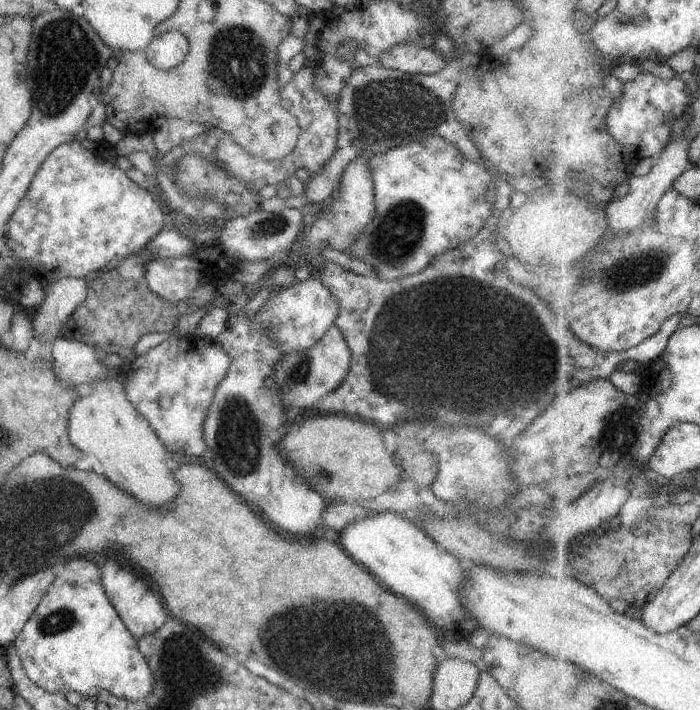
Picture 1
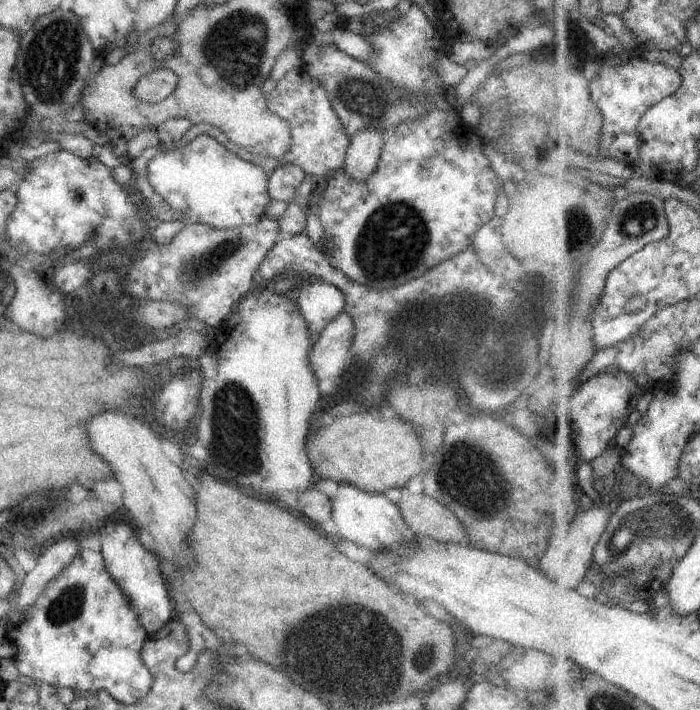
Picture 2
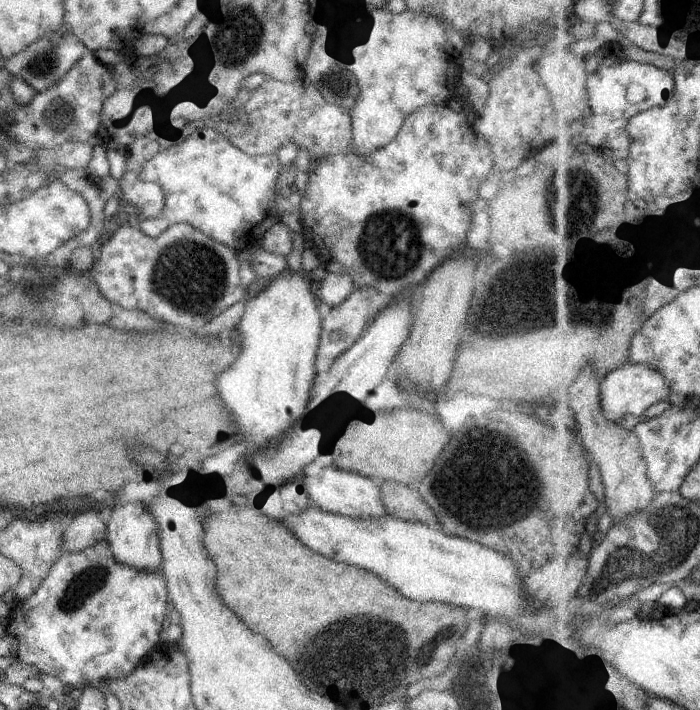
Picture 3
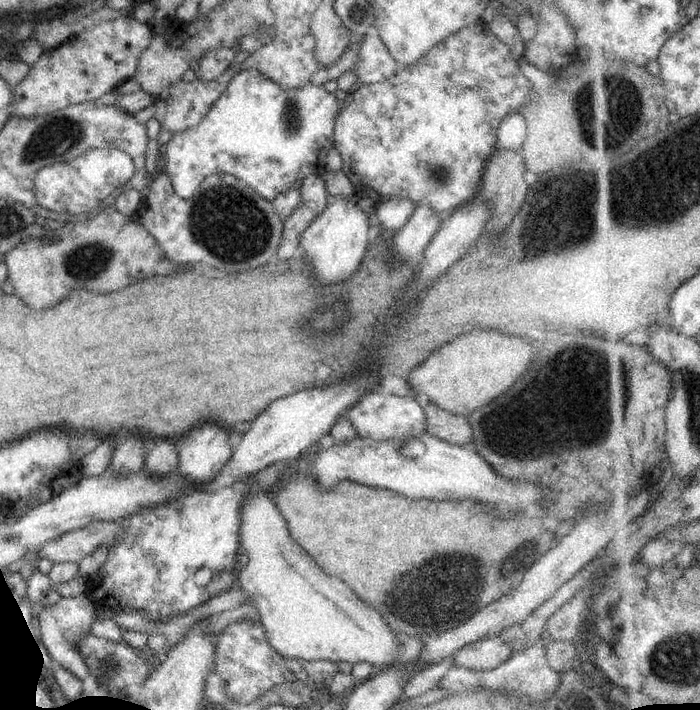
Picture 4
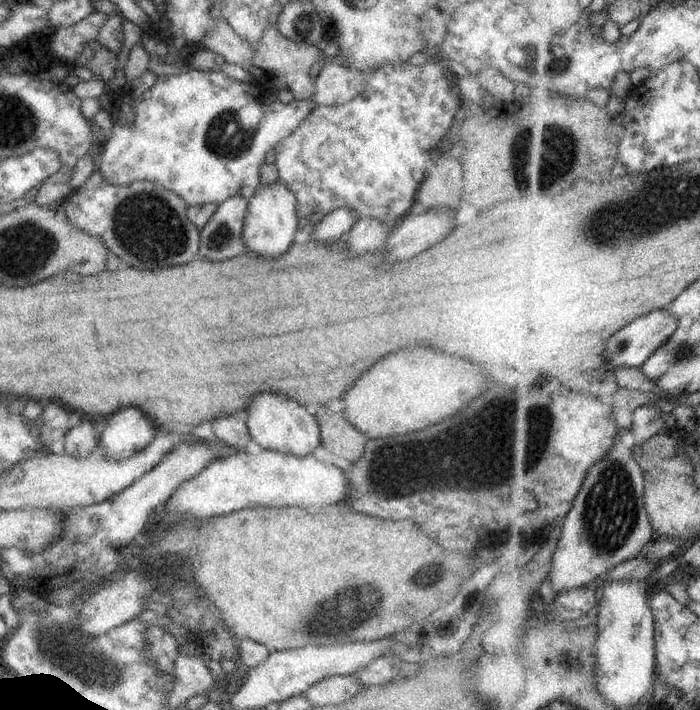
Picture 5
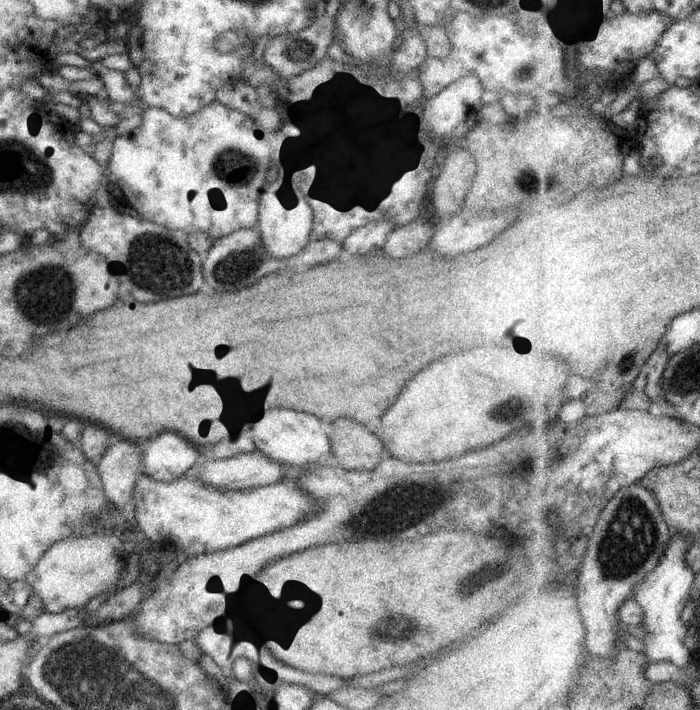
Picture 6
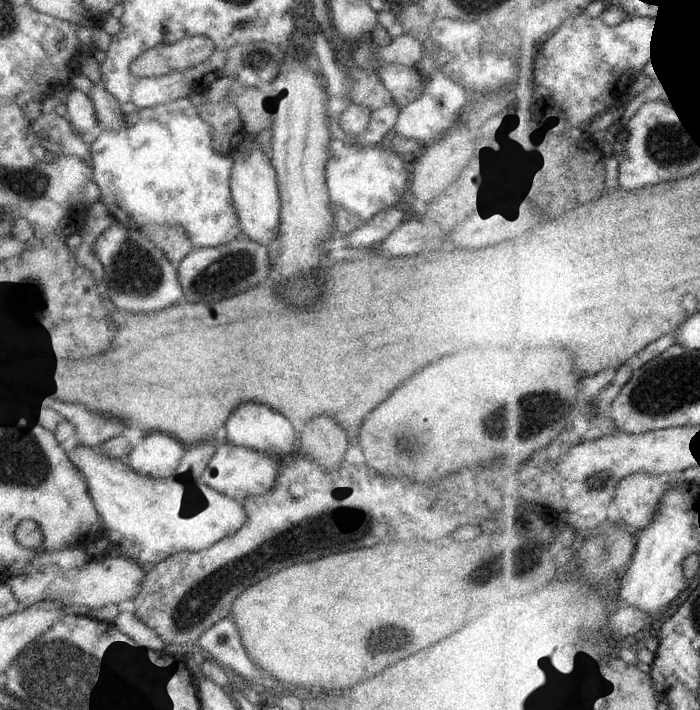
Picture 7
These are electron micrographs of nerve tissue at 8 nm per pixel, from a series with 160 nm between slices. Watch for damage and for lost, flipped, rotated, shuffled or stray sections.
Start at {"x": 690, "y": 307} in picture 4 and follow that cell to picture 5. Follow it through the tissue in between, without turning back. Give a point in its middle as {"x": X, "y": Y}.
{"x": 630, "y": 349}

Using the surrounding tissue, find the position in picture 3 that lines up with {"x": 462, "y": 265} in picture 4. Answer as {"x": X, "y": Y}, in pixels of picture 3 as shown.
{"x": 415, "y": 334}

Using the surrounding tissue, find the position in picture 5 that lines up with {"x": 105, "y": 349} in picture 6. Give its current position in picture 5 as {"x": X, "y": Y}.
{"x": 91, "y": 314}

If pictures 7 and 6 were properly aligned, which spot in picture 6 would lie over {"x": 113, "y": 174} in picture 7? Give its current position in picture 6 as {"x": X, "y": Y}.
{"x": 136, "y": 170}

